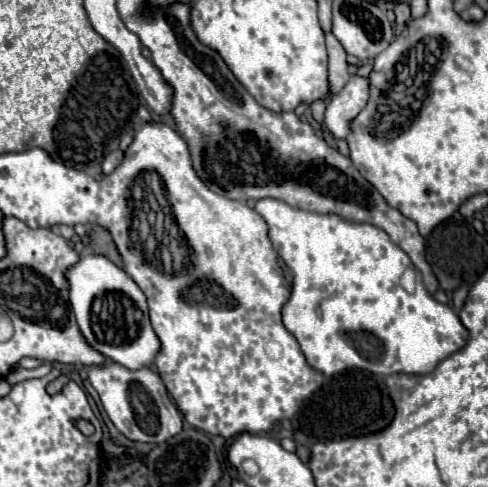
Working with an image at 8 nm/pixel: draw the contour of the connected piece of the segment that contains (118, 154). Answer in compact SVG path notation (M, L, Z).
M113 151L113 153L109 153L105 159L103 159L103 173L105 175L109 175L119 163L121 163L121 157L123 157L123 151Z

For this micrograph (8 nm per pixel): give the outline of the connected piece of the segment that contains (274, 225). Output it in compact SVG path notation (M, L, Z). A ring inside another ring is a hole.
M261 199L257 201L255 205L255 211L267 221L269 225L269 237L271 237L271 243L275 247L275 251L279 253L279 257L285 261L291 277L293 277L293 285L291 285L291 295L281 311L283 315L283 325L285 329L295 335L309 367L313 367L315 371L319 371L321 375L325 377L331 377L335 373L341 373L341 371L347 371L347 369L363 369L363 371L369 371L369 373L375 373L375 375L393 375L393 373L405 373L405 375L429 375L435 365L445 359L447 355L455 353L463 341L467 339L467 329L463 331L463 325L459 321L459 317L447 307L447 305L441 305L439 301L435 301L425 285L416 282L416 269L413 268L407 253L393 245L389 235L373 225L367 225L367 223L351 223L351 221L345 221L343 217L339 215L333 215L333 213L327 213L327 215L321 215L321 213L311 213L311 211L303 211L303 209L295 209L295 207L289 207L285 205L283 201L277 201L277 199Z

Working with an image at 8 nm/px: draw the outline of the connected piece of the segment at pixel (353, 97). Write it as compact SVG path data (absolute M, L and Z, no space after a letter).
M353 75L341 93L333 95L327 103L325 125L335 139L345 139L349 133L349 121L367 105L369 101L369 79Z

